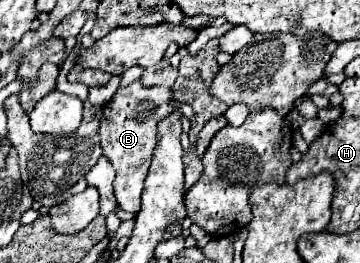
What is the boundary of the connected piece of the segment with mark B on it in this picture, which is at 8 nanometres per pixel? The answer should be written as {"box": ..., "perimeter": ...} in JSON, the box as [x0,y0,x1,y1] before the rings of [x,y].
{"box":[98,81,174,213],"perimeter":[[[134,81],[126,87],[118,87],[114,97],[102,107],[102,119],[98,129],[100,145],[116,171],[114,195],[124,211],[130,213],[140,211],[140,195],[152,161],[152,151],[156,147],[156,135],[158,135],[156,125],[158,121],[162,121],[172,113],[172,95],[174,93],[168,87],[160,85],[146,87],[140,81]]]}

